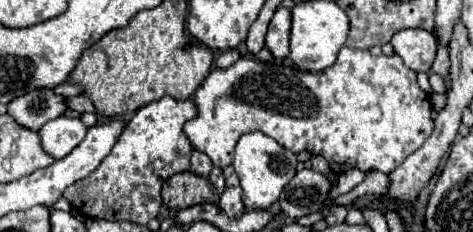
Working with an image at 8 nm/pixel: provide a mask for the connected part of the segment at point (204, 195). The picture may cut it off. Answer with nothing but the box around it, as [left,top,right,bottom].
[162,172,218,210]

